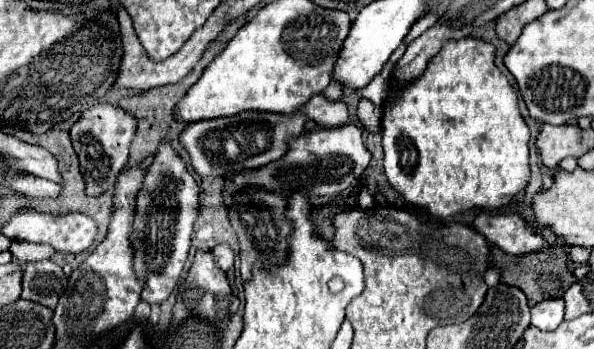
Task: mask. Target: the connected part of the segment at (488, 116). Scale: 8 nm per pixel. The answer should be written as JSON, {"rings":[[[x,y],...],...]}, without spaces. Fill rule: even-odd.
{"rings":[[[462,38],[462,40],[448,40],[442,50],[428,62],[424,74],[410,82],[408,86],[404,86],[404,90],[398,92],[396,98],[390,100],[390,106],[384,108],[384,118],[382,118],[382,146],[384,146],[384,172],[386,178],[390,180],[392,188],[404,196],[404,200],[412,206],[424,208],[428,210],[432,216],[438,218],[448,218],[448,216],[456,216],[474,208],[486,210],[486,212],[494,212],[506,204],[510,204],[510,200],[528,186],[530,182],[530,166],[528,166],[528,138],[530,138],[530,130],[524,122],[524,118],[520,116],[518,110],[518,100],[516,94],[510,86],[510,82],[506,80],[506,76],[496,68],[494,64],[494,46],[488,42],[482,42],[478,38]]]}

